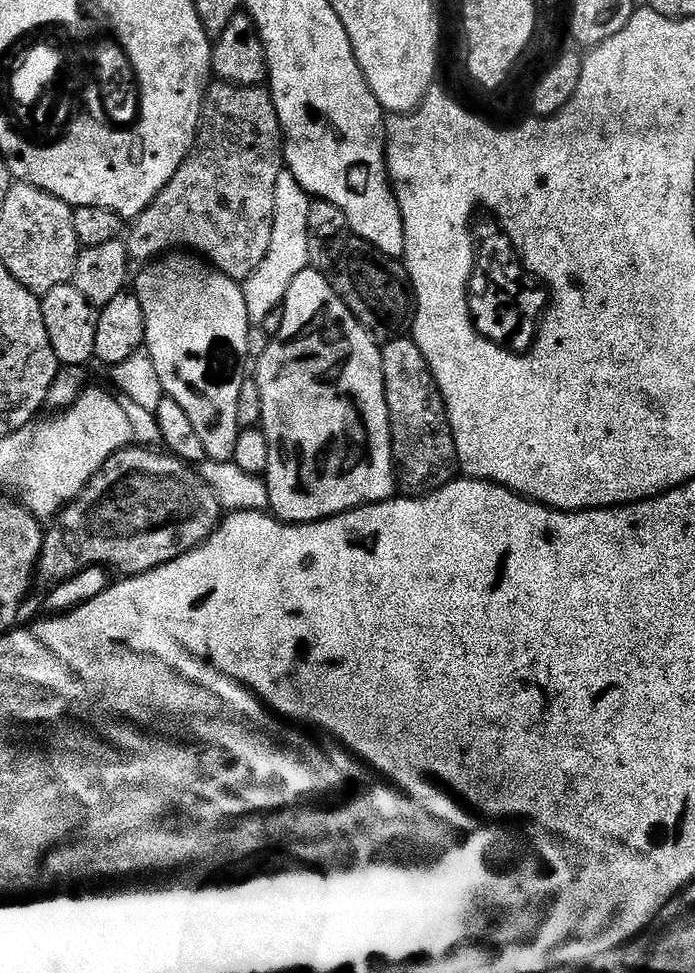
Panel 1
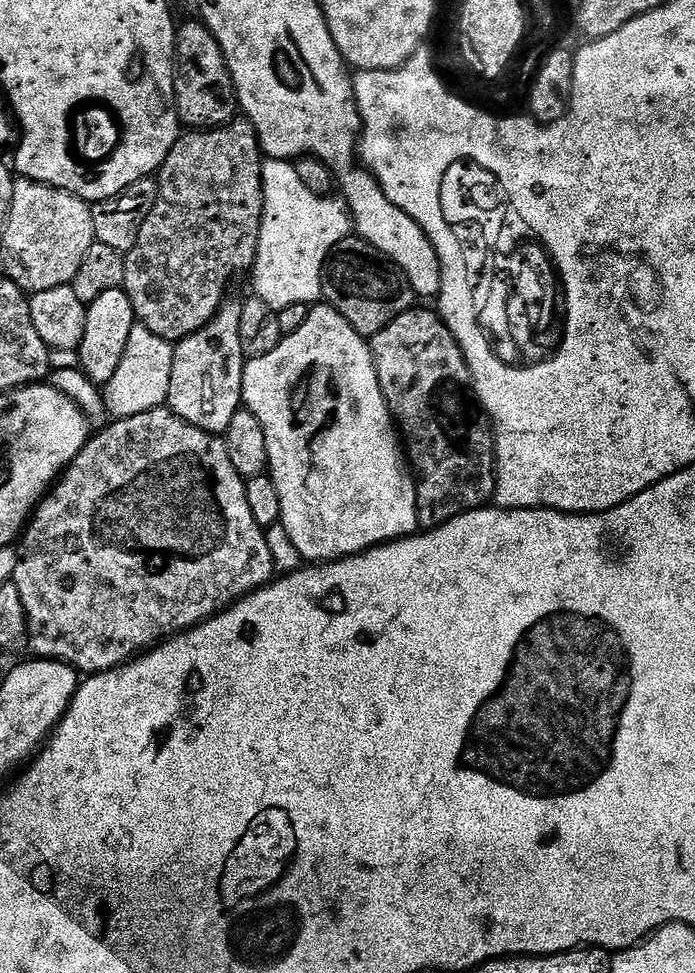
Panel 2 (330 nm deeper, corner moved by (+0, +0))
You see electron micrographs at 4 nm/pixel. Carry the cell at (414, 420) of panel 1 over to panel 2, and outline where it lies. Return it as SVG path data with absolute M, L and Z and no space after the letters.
M414 306L406 314L394 318L390 326L386 326L377 336L371 337L372 357L374 366L378 374L378 382L382 386L382 394L388 403L388 409L396 427L400 433L402 447L406 453L406 459L412 469L412 475L416 482L416 509L418 510L418 522L420 528L427 530L437 528L454 518L458 518L464 512L473 512L476 508L483 508L495 497L496 494L496 438L492 431L492 422L484 415L484 409L480 407L480 402L476 398L476 393L472 387L472 375L468 369L466 358L450 330L445 326L443 320L435 311L427 312L421 306Z

